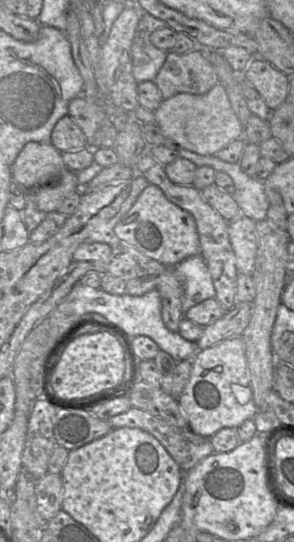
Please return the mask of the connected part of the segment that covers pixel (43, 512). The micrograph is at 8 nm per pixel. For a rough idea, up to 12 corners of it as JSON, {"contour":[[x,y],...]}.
{"contour":[[61,474],[35,481],[37,510],[46,523],[62,510]]}

